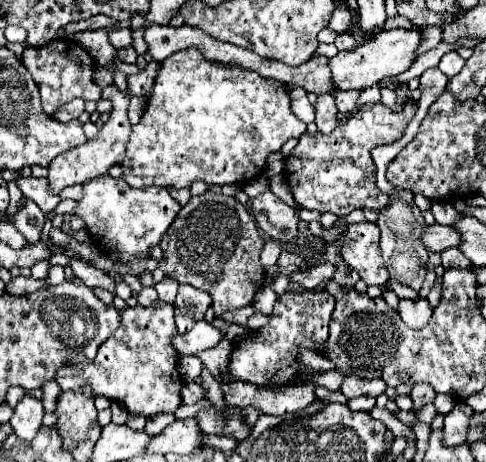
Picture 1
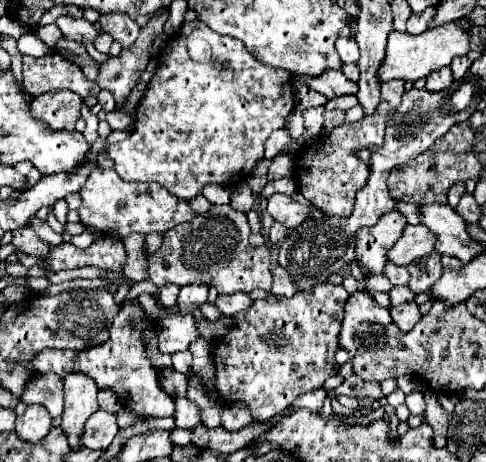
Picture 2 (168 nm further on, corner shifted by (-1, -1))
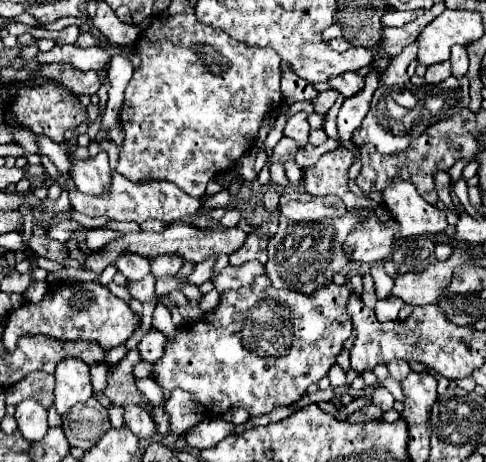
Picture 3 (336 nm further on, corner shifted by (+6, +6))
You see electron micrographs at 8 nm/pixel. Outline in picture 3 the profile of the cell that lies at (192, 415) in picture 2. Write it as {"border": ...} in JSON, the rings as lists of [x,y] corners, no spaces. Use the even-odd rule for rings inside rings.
{"border":[[[146,378],[146,380],[138,380],[136,386],[140,388],[140,392],[148,398],[148,402],[154,406],[154,408],[162,408],[166,406],[166,398],[164,398],[164,390],[162,386],[154,380],[154,378]]]}

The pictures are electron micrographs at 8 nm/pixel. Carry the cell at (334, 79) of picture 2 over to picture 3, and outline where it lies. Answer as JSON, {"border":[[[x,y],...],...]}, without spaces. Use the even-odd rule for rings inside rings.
{"border":[[[344,72],[344,74],[340,74],[340,76],[328,78],[328,84],[330,84],[334,90],[342,92],[342,94],[348,98],[348,96],[356,94],[356,92],[360,90],[360,86],[364,86],[364,78],[358,76],[356,72]]]}

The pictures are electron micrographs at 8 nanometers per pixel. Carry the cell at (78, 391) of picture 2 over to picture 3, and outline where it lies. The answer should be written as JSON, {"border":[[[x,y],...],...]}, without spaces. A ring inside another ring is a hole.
{"border":[[[64,358],[56,366],[56,404],[60,416],[64,416],[74,404],[86,402],[92,396],[88,364],[76,358]]]}

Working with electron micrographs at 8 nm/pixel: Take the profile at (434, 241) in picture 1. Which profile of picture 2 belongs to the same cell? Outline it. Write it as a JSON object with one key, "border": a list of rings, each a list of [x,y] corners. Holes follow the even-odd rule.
{"border":[[[407,225],[399,241],[391,247],[391,251],[387,251],[387,257],[395,265],[409,265],[415,259],[429,255],[433,251],[433,243],[435,243],[435,235],[431,235],[427,227]]]}

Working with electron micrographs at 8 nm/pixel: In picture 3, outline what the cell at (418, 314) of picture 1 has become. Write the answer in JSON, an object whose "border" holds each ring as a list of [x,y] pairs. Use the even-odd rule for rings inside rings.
{"border":[[[390,296],[390,298],[378,300],[374,312],[376,312],[376,318],[380,322],[390,322],[390,320],[396,320],[398,318],[398,312],[402,310],[402,306],[404,306],[404,302],[400,298]]]}

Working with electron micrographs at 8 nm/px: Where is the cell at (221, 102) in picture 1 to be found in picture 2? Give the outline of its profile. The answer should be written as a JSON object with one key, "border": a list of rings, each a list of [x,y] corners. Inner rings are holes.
{"border":[[[185,21],[181,25],[181,29],[173,35],[173,39],[169,41],[169,45],[161,51],[159,55],[159,65],[157,65],[157,71],[153,75],[153,79],[149,81],[145,93],[143,93],[143,99],[137,107],[137,115],[135,115],[135,125],[133,125],[133,131],[131,135],[117,143],[117,145],[109,145],[107,147],[107,153],[109,157],[113,159],[115,163],[115,171],[119,173],[121,179],[125,181],[145,181],[145,183],[159,183],[163,185],[167,191],[171,191],[173,195],[185,199],[185,201],[191,201],[195,199],[201,189],[209,183],[219,183],[219,185],[235,185],[239,181],[245,181],[249,179],[253,167],[263,159],[263,145],[265,141],[269,139],[269,135],[275,131],[275,129],[283,129],[285,127],[285,119],[287,115],[291,113],[291,109],[295,107],[293,103],[293,87],[291,87],[291,73],[289,71],[283,71],[283,69],[275,69],[271,65],[263,65],[261,61],[257,61],[253,55],[247,53],[247,49],[243,47],[243,43],[235,37],[225,37],[225,35],[219,35],[215,31],[211,31],[203,21]]]}

